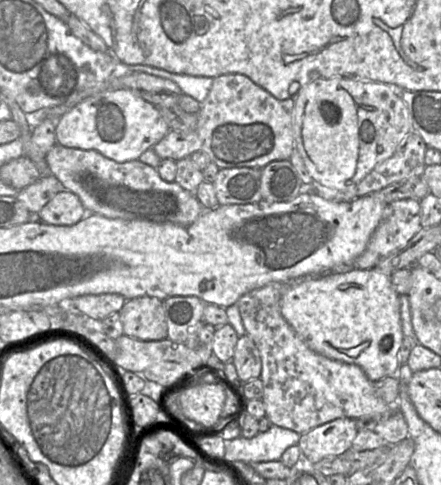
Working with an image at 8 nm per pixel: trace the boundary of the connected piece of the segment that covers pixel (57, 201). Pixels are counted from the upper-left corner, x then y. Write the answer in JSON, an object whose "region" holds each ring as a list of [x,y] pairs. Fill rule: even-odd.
{"region":[[[62,189],[38,212],[40,221],[50,225],[74,225],[82,220],[84,206],[73,192]]]}

